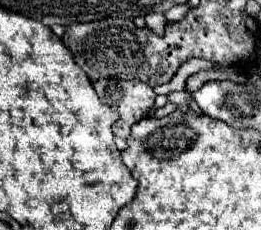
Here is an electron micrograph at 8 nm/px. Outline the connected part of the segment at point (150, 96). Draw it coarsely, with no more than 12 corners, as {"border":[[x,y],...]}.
{"border":[[100,79],[94,89],[118,111],[122,139],[150,113],[154,89],[138,79]]}

